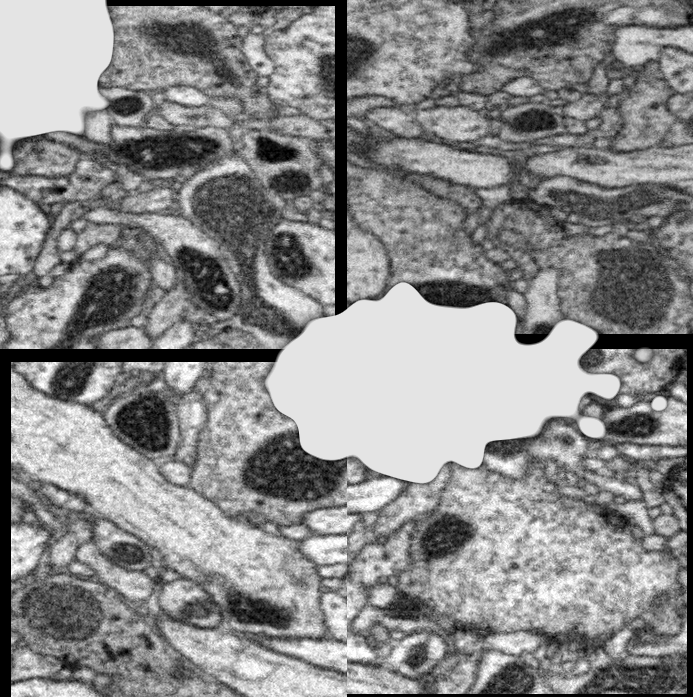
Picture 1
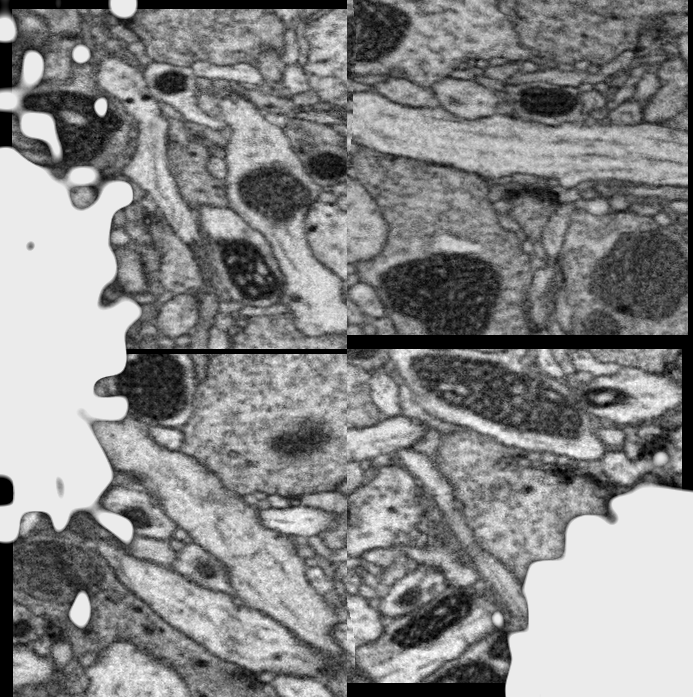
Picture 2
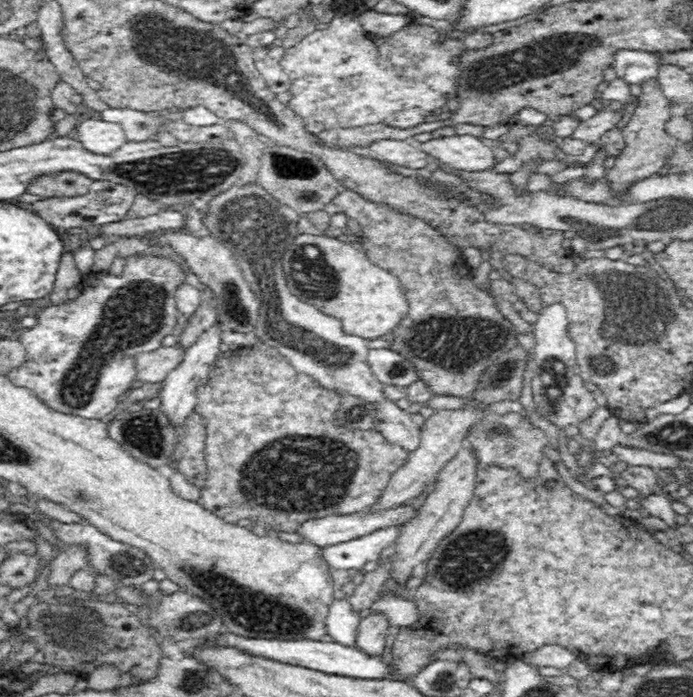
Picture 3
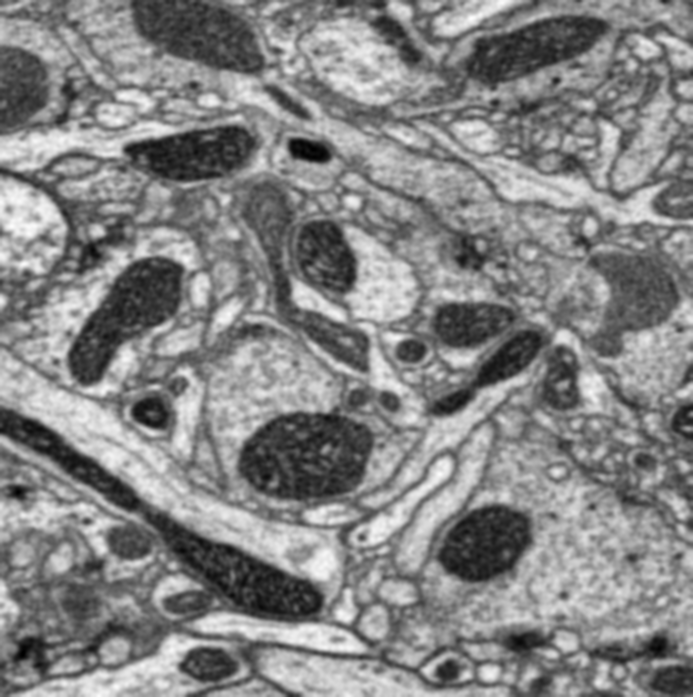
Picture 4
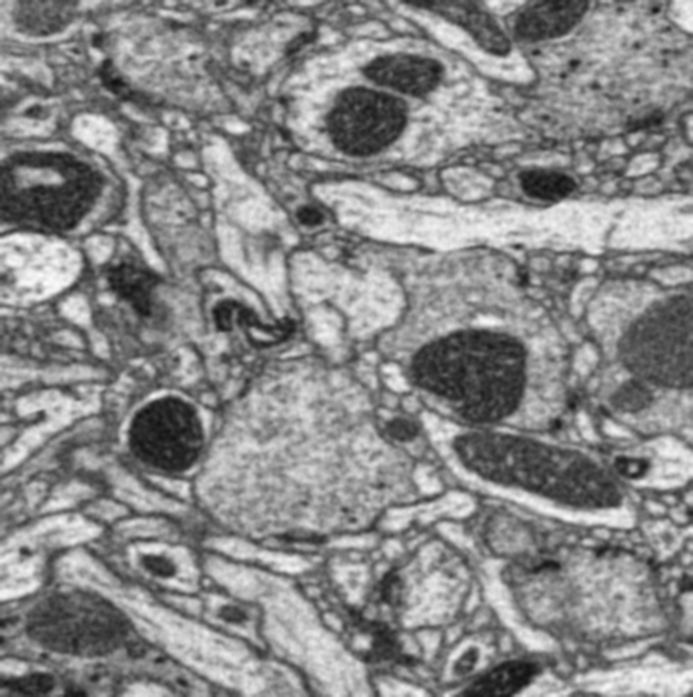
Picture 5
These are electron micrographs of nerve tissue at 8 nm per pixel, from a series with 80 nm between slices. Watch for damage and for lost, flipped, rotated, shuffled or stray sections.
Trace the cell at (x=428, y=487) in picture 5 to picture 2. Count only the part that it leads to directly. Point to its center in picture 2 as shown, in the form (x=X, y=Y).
(x=384, y=390)

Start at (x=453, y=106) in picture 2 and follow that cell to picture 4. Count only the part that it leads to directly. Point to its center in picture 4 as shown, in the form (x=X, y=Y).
(x=478, y=135)

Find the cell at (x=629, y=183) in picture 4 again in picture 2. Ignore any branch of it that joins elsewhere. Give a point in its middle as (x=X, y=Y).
(x=671, y=99)

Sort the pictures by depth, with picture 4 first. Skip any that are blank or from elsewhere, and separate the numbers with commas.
4, 3, 1, 2, 5

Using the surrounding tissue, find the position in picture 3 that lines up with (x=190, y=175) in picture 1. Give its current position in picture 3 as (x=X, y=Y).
(x=205, y=194)

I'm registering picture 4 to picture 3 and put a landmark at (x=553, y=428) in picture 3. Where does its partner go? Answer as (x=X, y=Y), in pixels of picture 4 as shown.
(x=560, y=413)

